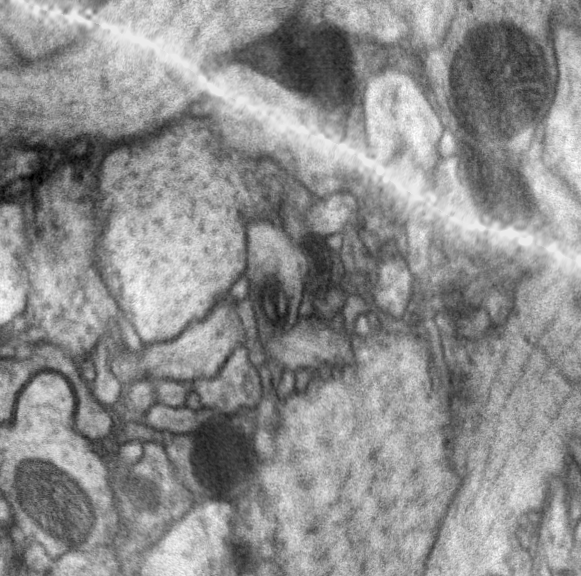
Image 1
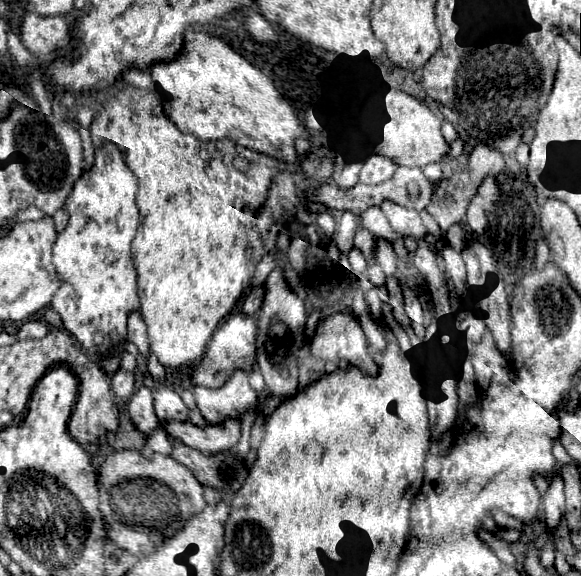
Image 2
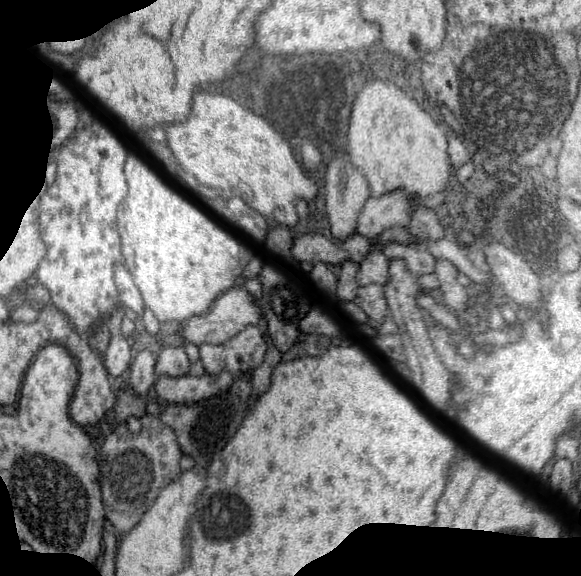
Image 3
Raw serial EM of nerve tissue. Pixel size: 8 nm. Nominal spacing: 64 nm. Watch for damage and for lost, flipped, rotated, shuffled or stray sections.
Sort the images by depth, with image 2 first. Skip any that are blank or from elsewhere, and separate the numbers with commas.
2, 3, 1

